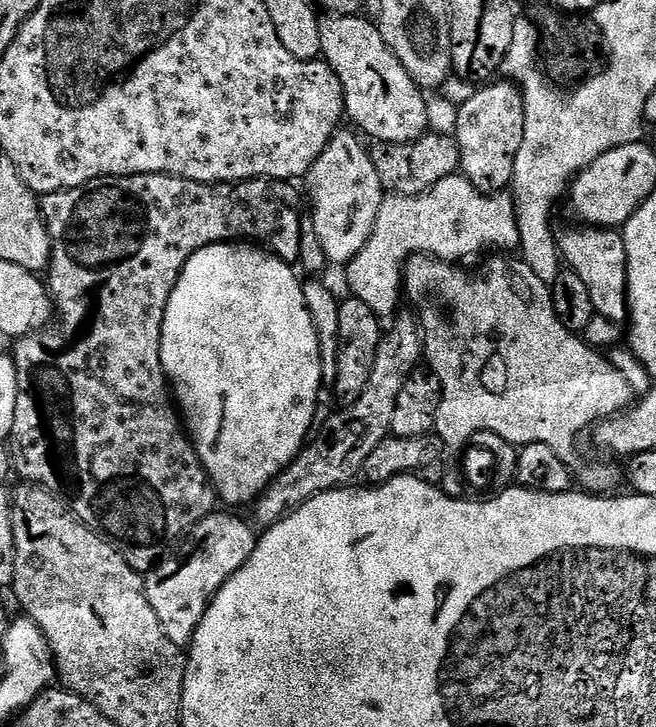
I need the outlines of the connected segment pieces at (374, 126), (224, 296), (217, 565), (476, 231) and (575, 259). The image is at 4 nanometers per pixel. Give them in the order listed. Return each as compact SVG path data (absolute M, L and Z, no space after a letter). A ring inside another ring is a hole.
M357 14L352 16L331 15L323 17L319 24L319 44L323 59L326 61L329 68L336 72L337 78L340 80L340 85L344 91L344 111L347 119L352 119L362 131L368 136L373 136L376 142L380 144L405 144L411 140L417 140L418 137L425 135L429 131L428 128L428 104L424 101L425 93L413 82L408 71L402 66L402 62L398 62L398 58L393 52L388 51L386 42L382 38L379 27L375 23L372 24L368 20L363 20L363 15Z
M248 242L211 244L198 250L186 262L186 266L176 279L176 285L164 311L164 321L160 327L160 361L164 367L164 375L174 393L174 400L178 405L179 415L186 425L192 447L196 449L217 497L223 503L225 500L228 504L251 505L271 484L272 479L300 453L301 448L305 447L306 439L313 431L312 418L316 414L316 403L320 400L320 382L322 383L320 350L310 312L303 302L302 280L296 277L296 270L293 265L284 263L279 256Z
M217 510L205 520L198 521L187 533L184 549L177 560L161 559L158 566L147 573L144 593L150 606L154 606L154 614L158 614L158 622L162 622L166 638L170 638L174 646L187 649L212 595L244 565L246 558L250 558L258 536L255 531L252 533L253 525L249 524Z
M457 174L442 178L417 196L389 195L378 210L366 246L346 265L348 292L366 303L376 317L391 317L397 311L396 299L402 296L402 269L408 257L434 256L437 260L464 262L460 260L491 244L502 252L515 251L520 245L516 211L507 193L479 192Z
M595 226L568 228L559 233L558 247L567 271L578 274L590 293L595 315L607 320L623 321L628 315L628 259L624 237L619 231Z

